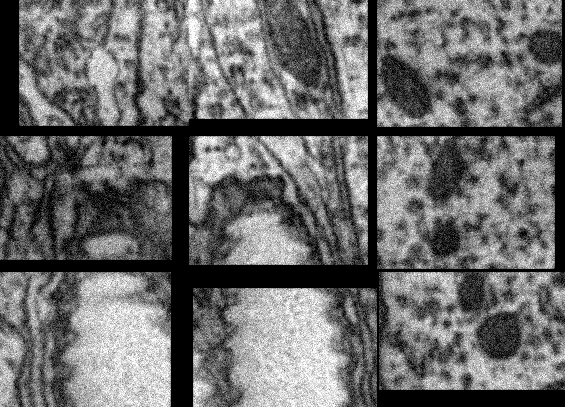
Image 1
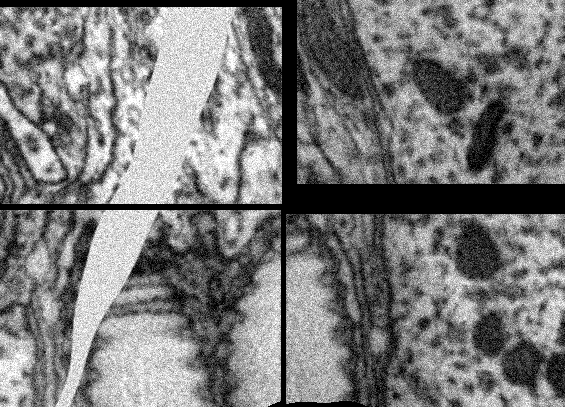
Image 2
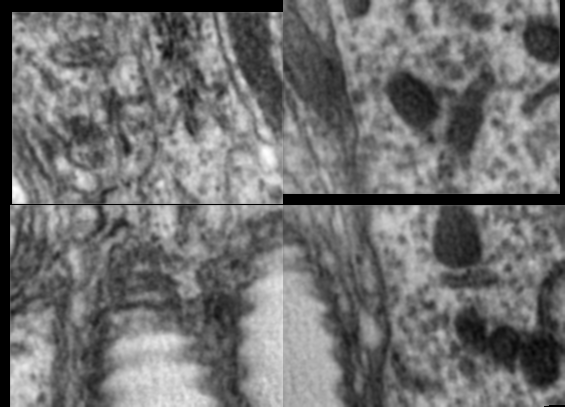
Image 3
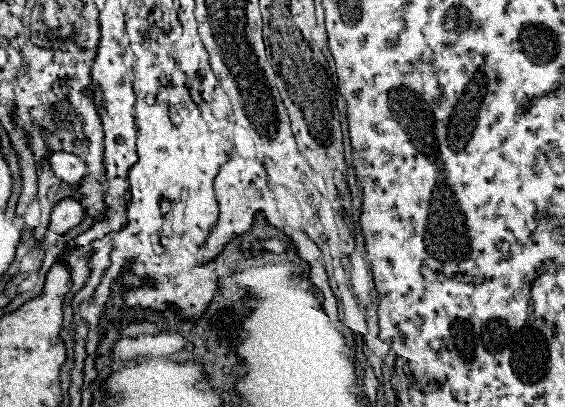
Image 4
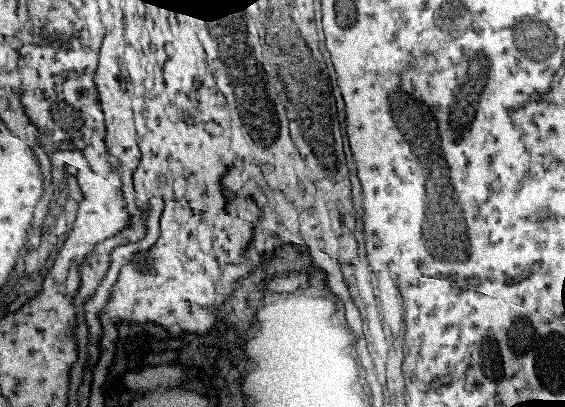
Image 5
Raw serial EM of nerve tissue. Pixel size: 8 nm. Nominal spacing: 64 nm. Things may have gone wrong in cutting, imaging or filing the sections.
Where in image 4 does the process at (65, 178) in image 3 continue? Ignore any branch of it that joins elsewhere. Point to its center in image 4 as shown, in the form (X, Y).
(71, 169)

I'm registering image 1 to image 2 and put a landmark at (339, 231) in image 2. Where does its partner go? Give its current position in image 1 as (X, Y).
(307, 209)

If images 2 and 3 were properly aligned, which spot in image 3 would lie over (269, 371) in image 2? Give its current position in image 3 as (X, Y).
(278, 365)

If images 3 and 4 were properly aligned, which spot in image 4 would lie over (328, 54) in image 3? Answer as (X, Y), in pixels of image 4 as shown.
(322, 60)

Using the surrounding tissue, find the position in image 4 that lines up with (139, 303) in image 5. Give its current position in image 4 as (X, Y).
(136, 302)

